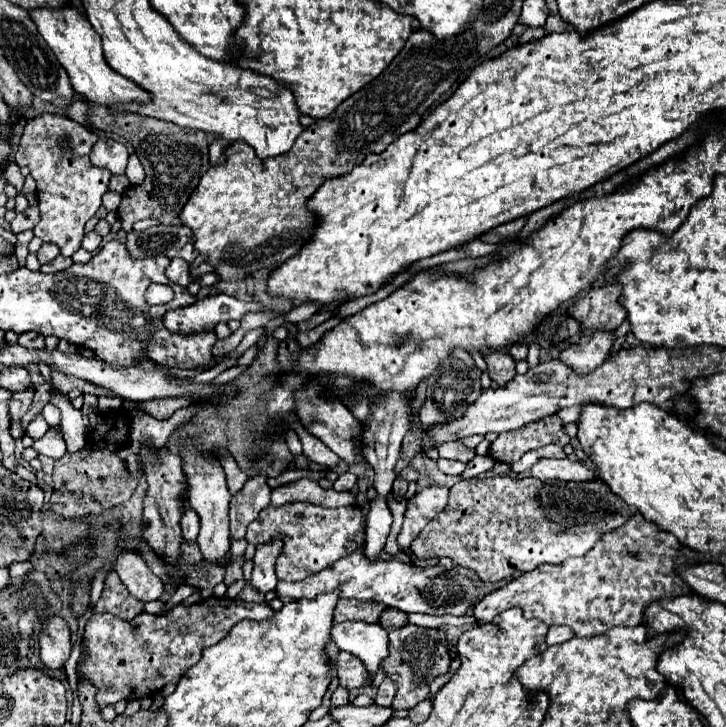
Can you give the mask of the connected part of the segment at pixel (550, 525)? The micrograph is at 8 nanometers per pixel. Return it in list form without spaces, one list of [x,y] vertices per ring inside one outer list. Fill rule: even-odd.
[[[492,476],[492,478],[472,478],[470,482],[458,482],[450,488],[450,500],[448,500],[448,506],[444,512],[440,512],[412,542],[410,550],[414,552],[414,556],[418,560],[432,560],[432,558],[442,558],[442,556],[448,556],[454,566],[462,566],[462,568],[470,568],[478,574],[478,578],[482,582],[498,582],[498,580],[504,580],[504,578],[512,578],[512,574],[516,570],[520,572],[530,572],[534,570],[536,566],[542,566],[542,564],[560,564],[564,562],[566,558],[578,558],[578,556],[584,556],[600,538],[604,532],[610,532],[618,526],[622,526],[626,520],[630,520],[638,510],[634,506],[628,506],[620,496],[616,496],[614,492],[610,492],[610,488],[602,482],[602,480],[594,480],[594,482],[564,482],[564,480],[548,480],[548,482],[540,482],[536,478],[510,478],[510,476]]]

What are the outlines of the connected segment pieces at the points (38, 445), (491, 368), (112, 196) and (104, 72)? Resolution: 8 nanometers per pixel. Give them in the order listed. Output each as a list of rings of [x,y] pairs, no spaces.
[[[52,428],[46,432],[44,438],[36,440],[32,444],[32,448],[38,454],[44,454],[44,456],[50,456],[50,458],[62,458],[66,454],[66,444],[64,444],[62,432],[54,432]]]
[[[486,352],[488,356],[486,362],[488,362],[488,374],[490,378],[498,384],[498,386],[504,386],[508,384],[514,376],[516,376],[516,362],[510,358],[508,352]]]
[[[106,192],[102,196],[102,206],[108,210],[108,212],[116,212],[118,206],[120,206],[120,194],[116,192]]]
[[[66,6],[60,10],[34,10],[30,12],[30,18],[38,26],[38,32],[46,40],[46,44],[56,54],[58,62],[64,66],[64,70],[70,76],[72,88],[86,98],[86,102],[96,106],[114,106],[114,104],[144,104],[150,100],[150,92],[134,84],[132,80],[120,76],[116,70],[108,66],[102,52],[102,40],[98,32],[88,24],[88,20],[74,8]]]

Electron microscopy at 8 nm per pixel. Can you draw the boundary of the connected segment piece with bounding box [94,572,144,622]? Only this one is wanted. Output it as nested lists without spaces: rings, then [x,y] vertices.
[[[110,572],[106,576],[104,592],[94,606],[94,612],[110,612],[126,622],[132,622],[142,612],[142,608],[144,608],[144,604],[140,600],[136,600],[134,596],[130,596],[130,592],[126,590],[126,586],[118,578],[118,574]]]

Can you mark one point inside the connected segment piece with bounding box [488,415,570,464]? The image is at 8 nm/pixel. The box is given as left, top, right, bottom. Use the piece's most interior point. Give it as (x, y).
(509, 446)

